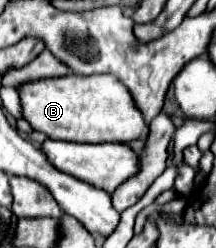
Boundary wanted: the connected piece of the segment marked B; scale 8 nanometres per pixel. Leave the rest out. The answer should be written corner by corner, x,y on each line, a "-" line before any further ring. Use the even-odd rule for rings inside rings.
77,75
49,77
23,83
17,87
23,119
33,131
45,133
49,139
75,143
119,143
145,139
149,127
141,111
135,107
131,93
113,75

